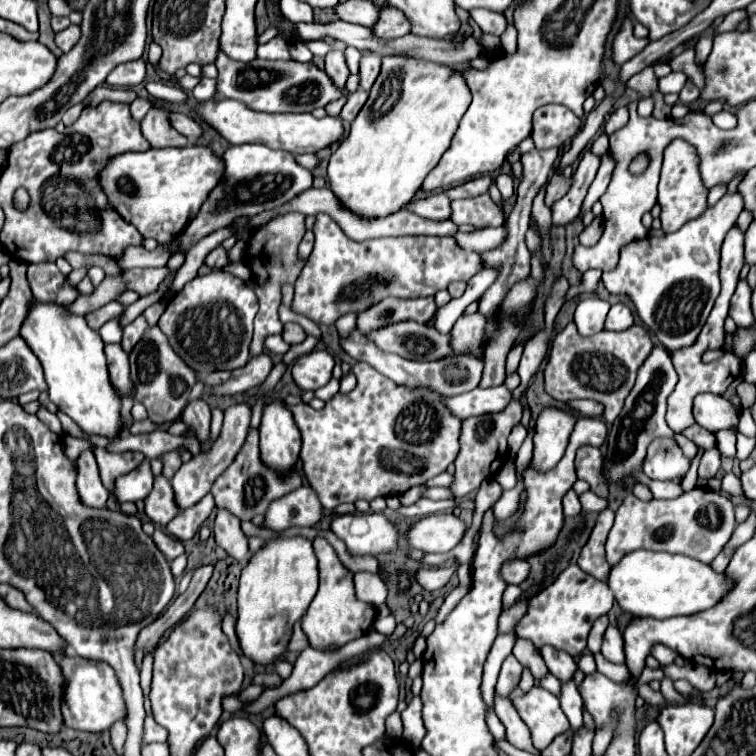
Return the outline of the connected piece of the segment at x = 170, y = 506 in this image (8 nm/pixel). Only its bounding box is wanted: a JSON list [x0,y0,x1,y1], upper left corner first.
[145,476,177,526]

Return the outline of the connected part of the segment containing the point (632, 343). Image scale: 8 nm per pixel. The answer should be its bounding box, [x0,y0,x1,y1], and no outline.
[545,324,653,424]

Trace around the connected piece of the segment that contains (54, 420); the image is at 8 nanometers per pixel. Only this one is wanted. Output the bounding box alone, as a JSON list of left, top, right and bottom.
[37,408,63,436]

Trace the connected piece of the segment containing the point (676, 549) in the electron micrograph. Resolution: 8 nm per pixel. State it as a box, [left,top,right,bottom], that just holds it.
[607,488,735,564]

